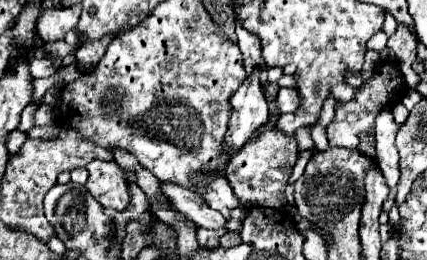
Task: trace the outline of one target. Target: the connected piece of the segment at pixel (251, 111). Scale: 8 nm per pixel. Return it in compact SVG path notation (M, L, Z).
M258 71L242 83L242 87L232 95L232 117L226 131L228 155L234 155L246 145L252 133L268 121L268 103L264 89L258 83Z

